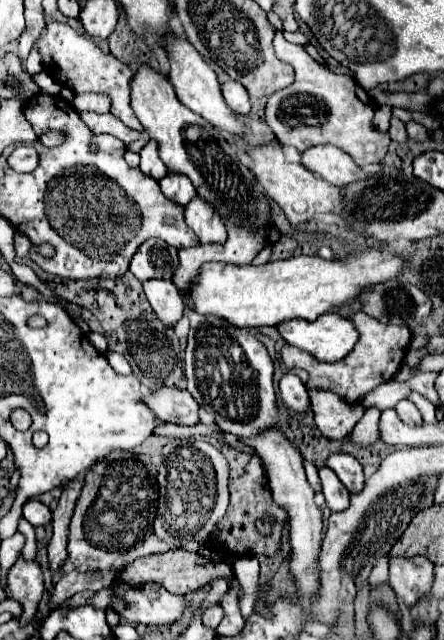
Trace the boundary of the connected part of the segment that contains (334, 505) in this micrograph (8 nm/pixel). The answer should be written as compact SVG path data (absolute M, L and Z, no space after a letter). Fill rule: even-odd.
M321 467L319 477L321 477L323 495L327 499L329 509L331 511L343 511L349 505L349 491L341 485L339 477L329 467Z

